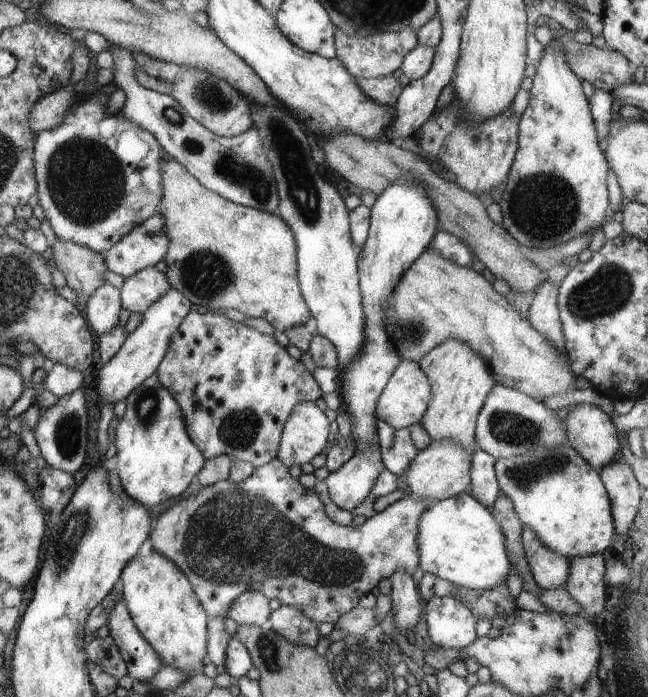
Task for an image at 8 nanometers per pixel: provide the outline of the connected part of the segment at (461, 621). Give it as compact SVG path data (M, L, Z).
M434 595L425 604L428 636L440 648L462 650L476 639L476 616L454 597Z

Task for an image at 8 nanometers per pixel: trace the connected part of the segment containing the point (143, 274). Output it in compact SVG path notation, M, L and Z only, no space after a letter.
M155 266L146 267L135 275L125 278L121 288L121 303L123 308L130 312L144 314L160 300L160 296L172 290L167 276L158 271Z

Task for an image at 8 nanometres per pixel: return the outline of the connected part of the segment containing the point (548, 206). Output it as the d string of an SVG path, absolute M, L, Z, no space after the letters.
M558 39L545 46L542 59L535 64L536 74L528 84L529 103L518 122L519 150L498 203L503 214L502 226L514 240L522 247L548 250L558 244L566 244L576 236L584 236L606 222L610 190L607 175L611 165L602 144L596 139L593 116L590 116L591 104L582 92L582 82L572 72Z

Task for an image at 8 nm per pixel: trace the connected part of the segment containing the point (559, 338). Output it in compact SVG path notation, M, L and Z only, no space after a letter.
M548 278L533 295L527 319L538 332L542 332L544 336L548 336L548 340L552 340L558 352L567 354L563 324L559 315L559 288L556 288L556 284L552 284Z

